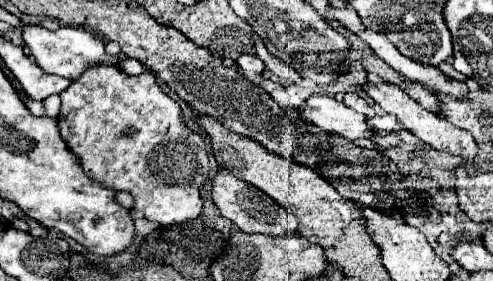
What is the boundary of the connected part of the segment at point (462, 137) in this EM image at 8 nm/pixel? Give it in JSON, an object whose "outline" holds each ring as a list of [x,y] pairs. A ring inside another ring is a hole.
{"outline":[[[377,78],[377,80],[365,80],[361,84],[357,84],[363,92],[367,92],[375,104],[379,104],[387,114],[393,114],[397,116],[397,120],[409,130],[413,132],[419,140],[427,142],[431,148],[435,150],[443,150],[443,152],[449,152],[453,156],[461,156],[463,160],[471,162],[475,156],[477,156],[477,142],[475,138],[467,132],[467,130],[461,130],[457,126],[453,126],[449,120],[445,120],[443,116],[437,116],[435,112],[429,112],[425,108],[421,108],[413,98],[409,98],[401,88],[397,88],[395,84],[389,84],[385,82],[383,78]]]}

